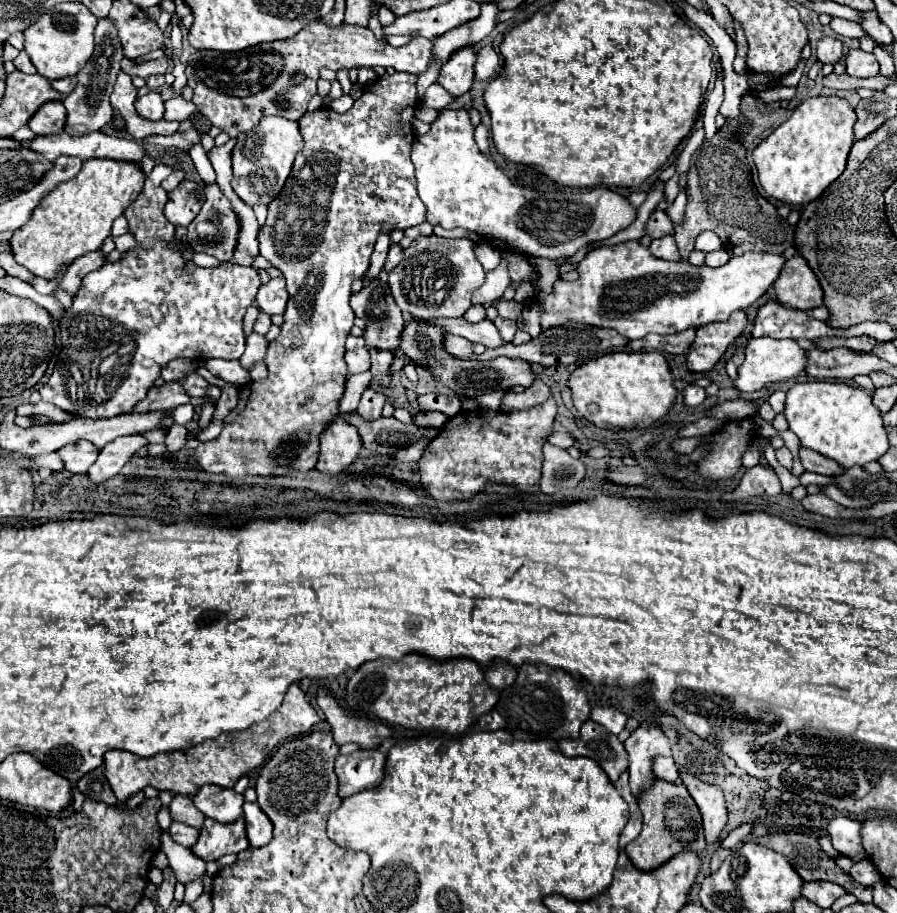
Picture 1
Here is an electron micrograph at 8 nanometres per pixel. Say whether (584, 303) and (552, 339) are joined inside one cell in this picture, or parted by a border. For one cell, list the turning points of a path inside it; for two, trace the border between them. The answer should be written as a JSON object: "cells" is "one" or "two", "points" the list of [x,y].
{"cells":"two","points":[[543,331],[547,331],[549,328],[584,324],[595,328],[616,330],[630,341]]}

